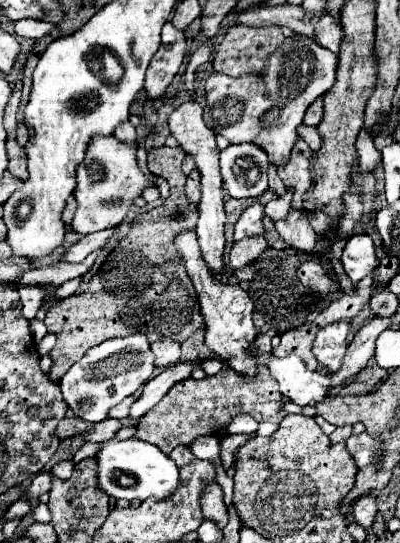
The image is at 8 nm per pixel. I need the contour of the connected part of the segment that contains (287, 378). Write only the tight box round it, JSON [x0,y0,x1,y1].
[267,355,331,405]

